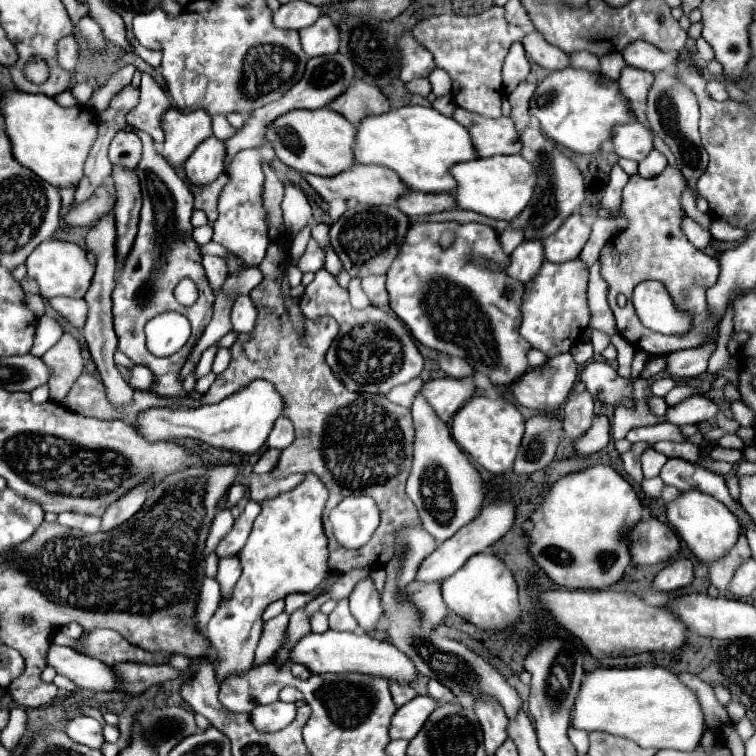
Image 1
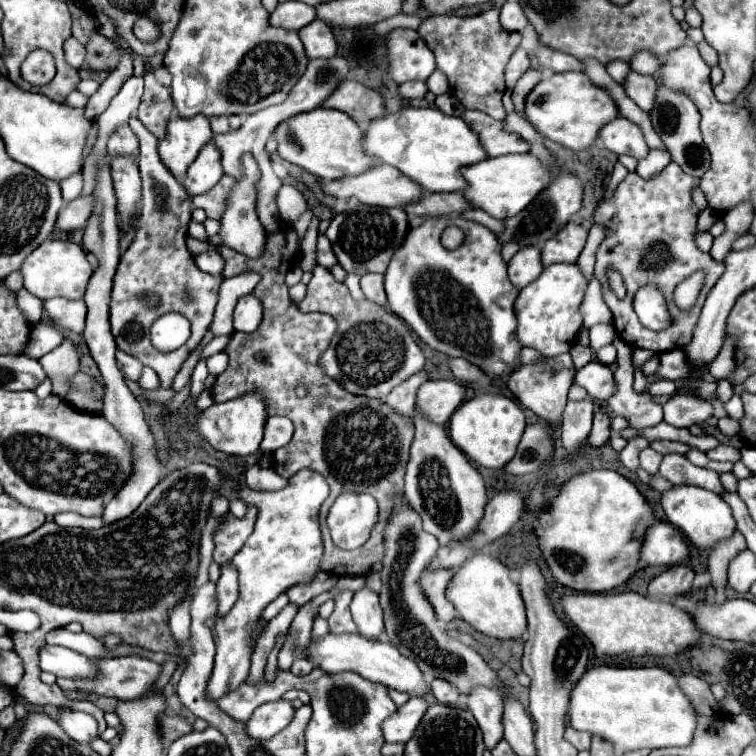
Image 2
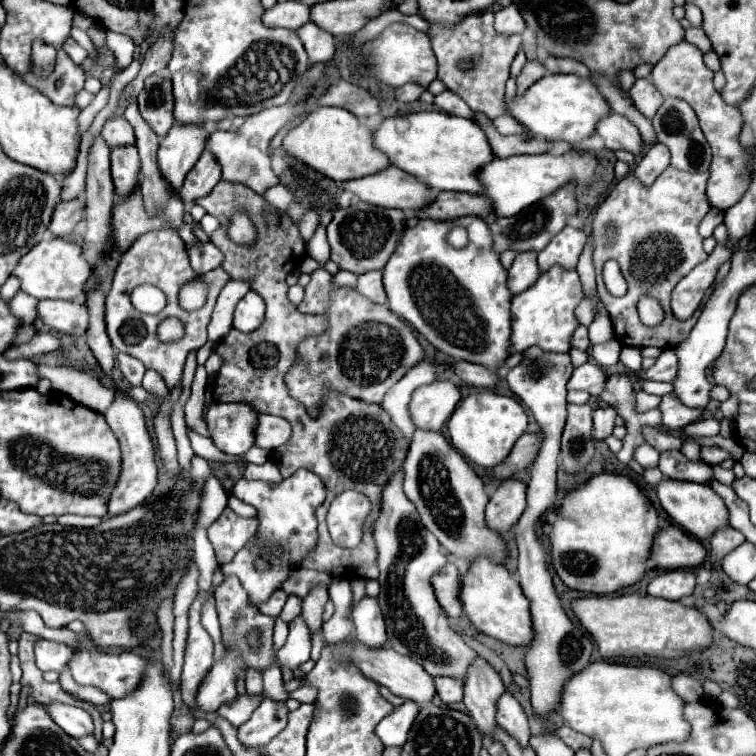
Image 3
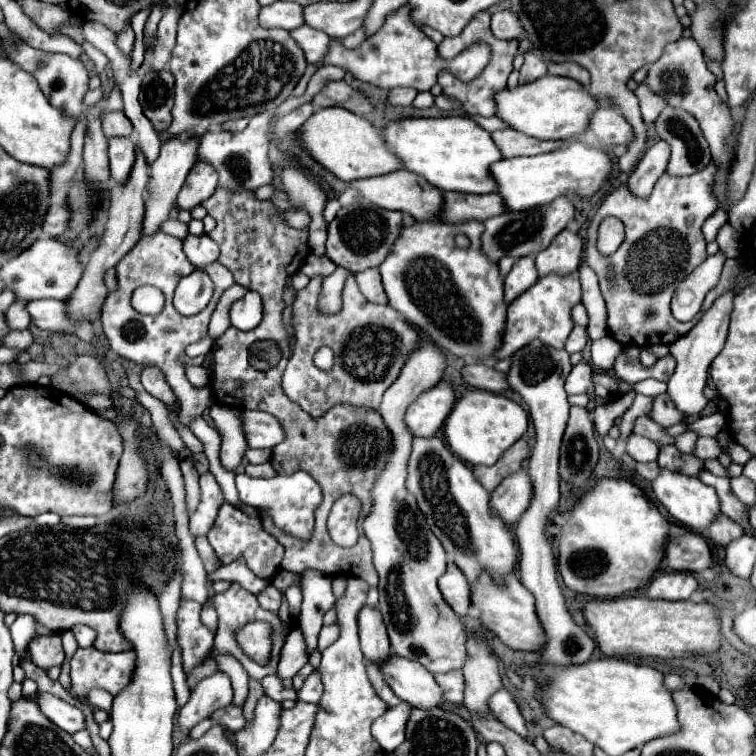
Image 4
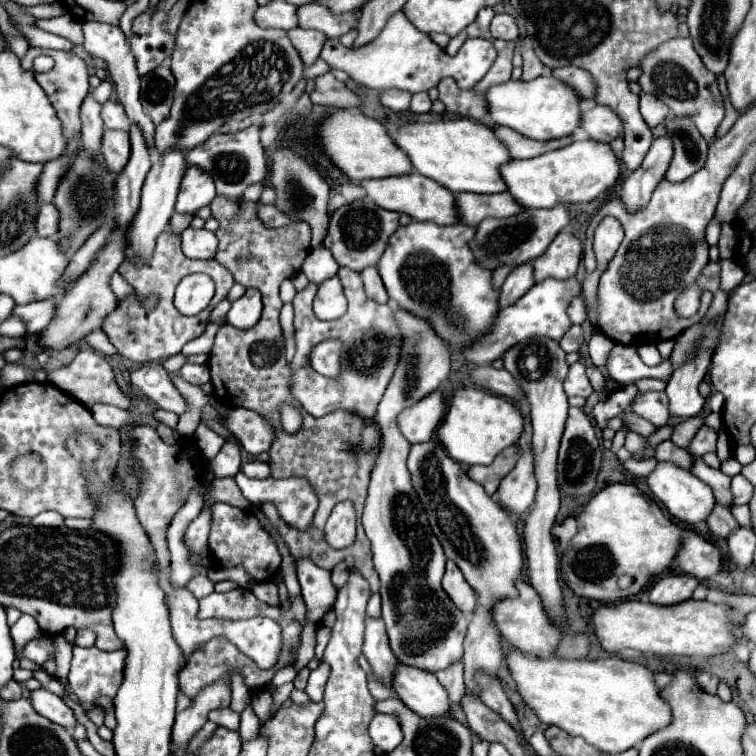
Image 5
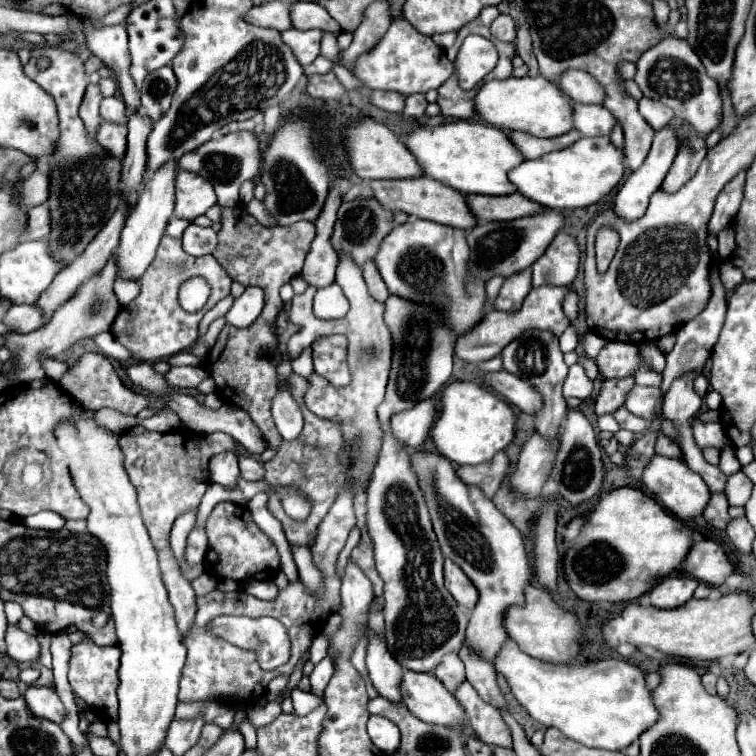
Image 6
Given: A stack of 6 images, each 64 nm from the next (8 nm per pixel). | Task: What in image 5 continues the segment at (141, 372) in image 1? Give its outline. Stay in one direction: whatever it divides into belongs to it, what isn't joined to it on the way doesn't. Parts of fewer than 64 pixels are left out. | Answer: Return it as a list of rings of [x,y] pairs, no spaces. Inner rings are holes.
[[[132,378],[132,384],[140,386],[146,396],[150,396],[162,410],[170,410],[174,414],[184,412],[184,398],[170,384],[170,378]]]

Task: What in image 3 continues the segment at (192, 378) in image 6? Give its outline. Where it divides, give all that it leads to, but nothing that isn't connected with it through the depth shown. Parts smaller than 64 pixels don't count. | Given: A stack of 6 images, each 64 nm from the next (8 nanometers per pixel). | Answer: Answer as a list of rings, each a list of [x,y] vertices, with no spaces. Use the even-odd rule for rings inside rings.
[[[198,366],[198,368],[196,368],[196,376],[194,376],[194,382],[192,382],[192,396],[190,396],[190,400],[186,402],[186,406],[184,406],[188,428],[192,428],[194,432],[198,432],[198,434],[202,434],[202,436],[208,436],[206,424],[204,424],[204,418],[202,418],[206,382],[208,382],[206,368],[204,368],[204,366]]]

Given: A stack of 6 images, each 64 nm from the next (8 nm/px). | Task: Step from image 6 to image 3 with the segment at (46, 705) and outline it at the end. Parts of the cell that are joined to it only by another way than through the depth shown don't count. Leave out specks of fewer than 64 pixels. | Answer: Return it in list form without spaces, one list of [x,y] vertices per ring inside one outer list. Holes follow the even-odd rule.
[[[50,704],[48,714],[68,736],[82,738],[82,736],[88,736],[94,732],[90,714],[80,708],[66,706],[66,704]]]

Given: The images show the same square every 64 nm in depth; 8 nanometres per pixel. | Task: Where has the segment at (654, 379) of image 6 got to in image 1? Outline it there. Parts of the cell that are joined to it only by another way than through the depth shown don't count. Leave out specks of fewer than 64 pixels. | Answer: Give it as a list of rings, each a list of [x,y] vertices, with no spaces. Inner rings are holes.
[[[660,376],[650,384],[650,388],[654,396],[666,396],[674,388],[674,380],[670,376]]]

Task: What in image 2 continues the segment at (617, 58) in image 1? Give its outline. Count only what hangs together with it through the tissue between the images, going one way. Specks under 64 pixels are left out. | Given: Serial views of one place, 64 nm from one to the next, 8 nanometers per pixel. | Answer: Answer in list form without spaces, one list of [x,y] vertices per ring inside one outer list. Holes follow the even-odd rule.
[[[610,62],[610,64],[606,64],[606,72],[608,72],[618,84],[624,82],[624,76],[626,76],[628,70],[630,70],[630,66],[628,66],[626,62]]]

